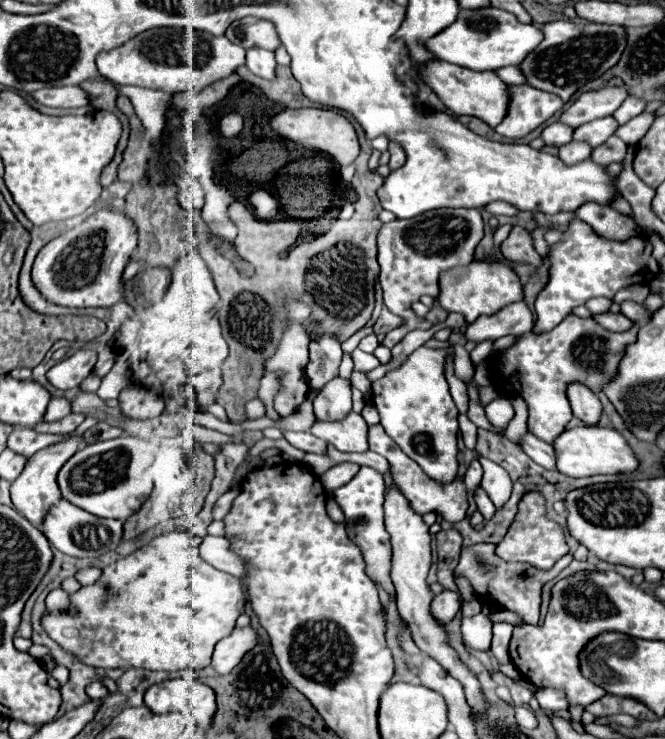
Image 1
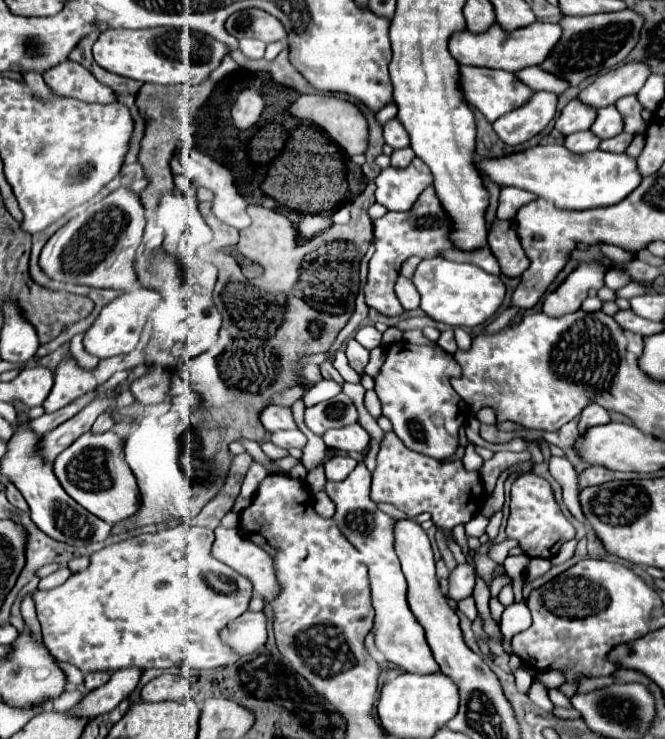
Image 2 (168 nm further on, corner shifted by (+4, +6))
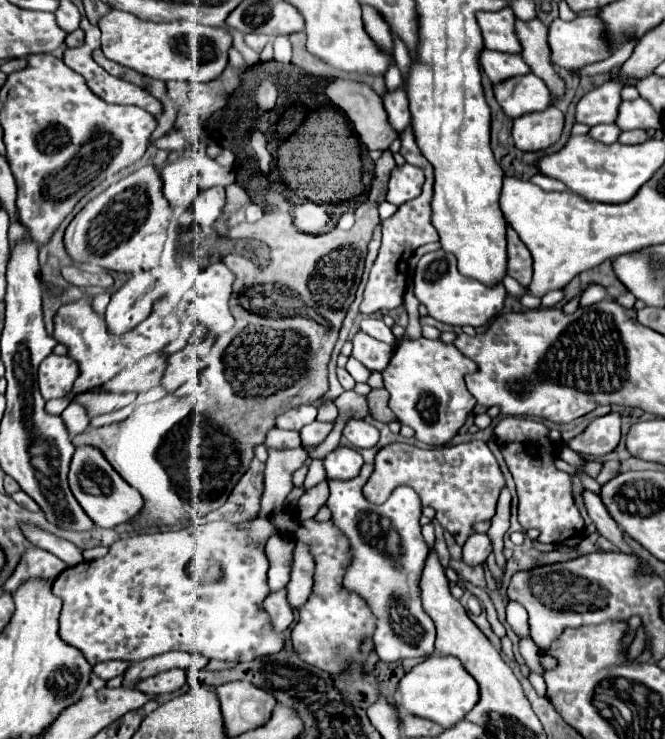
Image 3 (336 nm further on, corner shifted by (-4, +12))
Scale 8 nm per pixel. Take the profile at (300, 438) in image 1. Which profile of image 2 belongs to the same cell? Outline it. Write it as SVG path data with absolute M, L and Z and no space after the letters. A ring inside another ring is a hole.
M278 430L270 436L270 440L280 448L304 448L306 436L300 430Z

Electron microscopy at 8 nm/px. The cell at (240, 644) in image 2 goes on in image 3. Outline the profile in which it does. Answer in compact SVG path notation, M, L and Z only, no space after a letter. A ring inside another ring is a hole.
M282 588L282 590L278 590L278 592L270 592L268 598L264 600L264 608L266 608L266 612L272 616L272 622L274 622L276 632L286 630L286 628L294 622L294 610L292 610L292 606L288 604L286 588Z

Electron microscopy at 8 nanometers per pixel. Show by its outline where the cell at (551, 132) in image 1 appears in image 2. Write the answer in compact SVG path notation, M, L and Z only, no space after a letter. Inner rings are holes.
M572 100L560 112L554 128L560 130L564 136L568 136L568 134L574 134L580 130L588 130L588 126L592 126L594 118L596 118L596 110L584 106L578 100Z

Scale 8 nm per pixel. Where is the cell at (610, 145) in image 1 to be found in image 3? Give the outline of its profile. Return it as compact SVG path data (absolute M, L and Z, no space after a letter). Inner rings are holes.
M630 130L630 132L622 132L618 142L622 144L642 144L648 140L648 134L646 130Z

